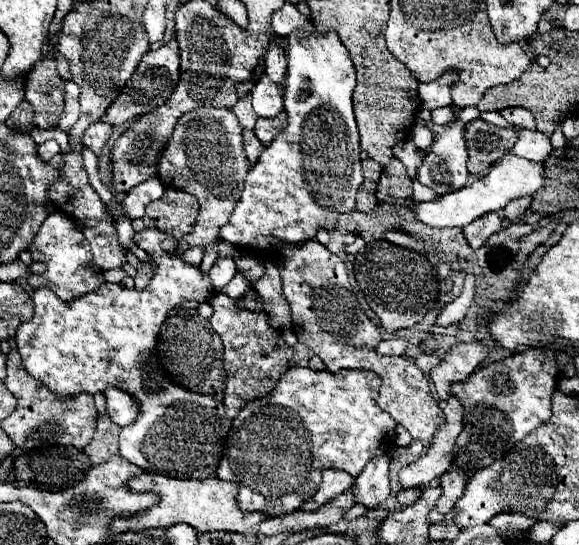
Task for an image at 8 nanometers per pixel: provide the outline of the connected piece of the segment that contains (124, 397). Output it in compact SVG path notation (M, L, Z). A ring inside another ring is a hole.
M106 387L104 397L106 397L106 411L116 425L120 427L132 425L138 419L140 403L130 393L118 387Z

